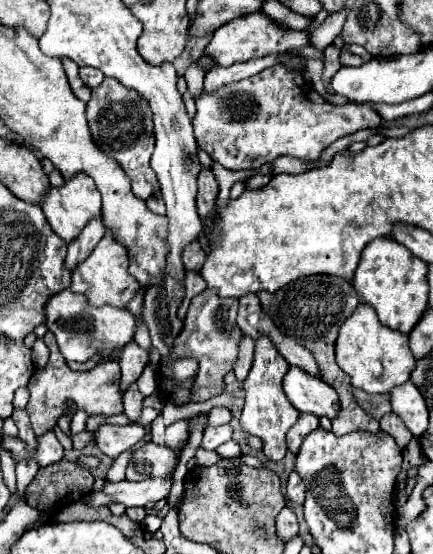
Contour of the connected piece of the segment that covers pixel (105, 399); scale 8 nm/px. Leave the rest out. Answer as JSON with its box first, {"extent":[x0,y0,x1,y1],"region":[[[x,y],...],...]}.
{"extent":[26,332,122,436],"region":[[[52,332],[44,334],[44,342],[50,348],[50,358],[46,368],[36,368],[34,376],[28,382],[30,390],[30,406],[26,406],[26,412],[32,422],[32,430],[36,436],[44,434],[46,430],[52,430],[56,420],[64,414],[66,410],[66,400],[72,400],[78,408],[86,410],[88,414],[122,414],[122,396],[118,390],[120,382],[120,366],[114,360],[104,360],[96,368],[86,370],[86,372],[76,372],[70,370],[66,360],[60,356],[60,350],[56,346],[56,340]]]}

